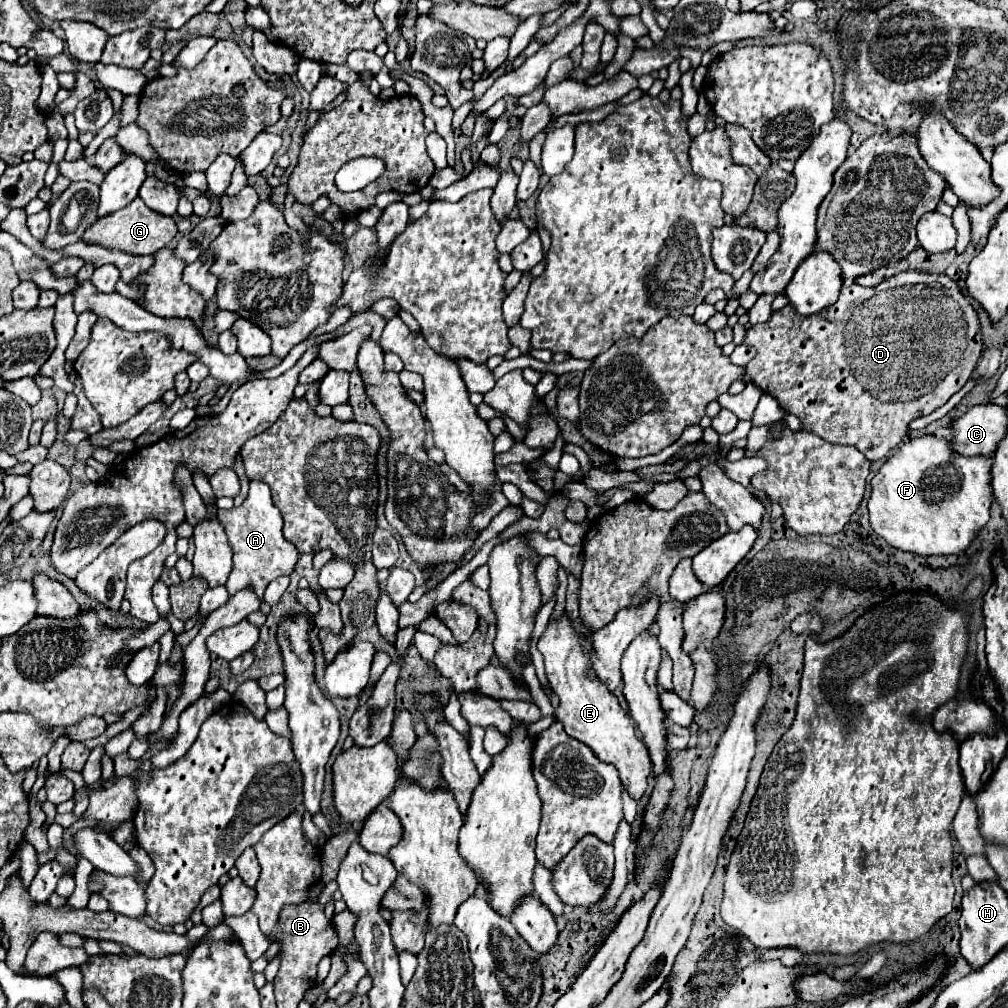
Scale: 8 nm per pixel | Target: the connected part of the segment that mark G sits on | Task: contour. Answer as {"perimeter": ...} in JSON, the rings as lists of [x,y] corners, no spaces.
{"perimeter":[[[136,197],[130,205],[122,207],[120,211],[100,217],[92,227],[86,229],[86,233],[82,235],[82,241],[86,245],[100,245],[110,251],[116,249],[116,251],[124,251],[130,255],[148,255],[148,253],[156,253],[158,249],[166,247],[174,239],[176,233],[178,233],[178,229],[176,229],[176,221],[172,217],[154,213],[152,209],[148,209],[144,205],[144,201],[140,197]]]}

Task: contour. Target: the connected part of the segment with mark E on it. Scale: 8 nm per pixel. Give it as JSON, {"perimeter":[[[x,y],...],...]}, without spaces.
{"perimeter":[[[562,613],[558,619],[548,621],[546,631],[538,639],[538,651],[544,655],[546,677],[560,697],[556,719],[564,723],[564,729],[566,733],[570,733],[570,737],[586,743],[600,761],[612,763],[618,769],[628,793],[638,801],[648,787],[646,779],[652,771],[650,755],[646,753],[642,739],[636,735],[634,721],[630,721],[628,713],[620,707],[614,693],[608,691],[598,677],[590,677],[590,667],[594,663],[592,643],[578,635],[568,615]]]}

